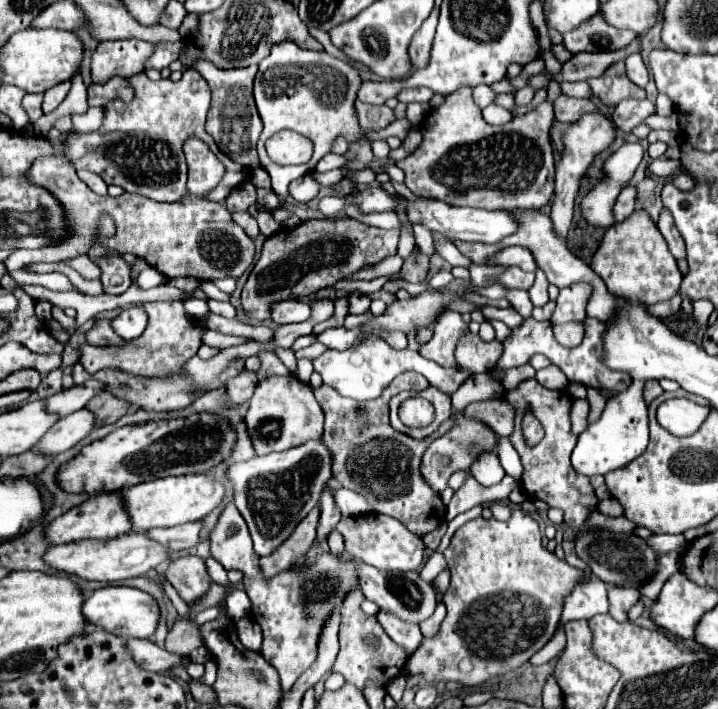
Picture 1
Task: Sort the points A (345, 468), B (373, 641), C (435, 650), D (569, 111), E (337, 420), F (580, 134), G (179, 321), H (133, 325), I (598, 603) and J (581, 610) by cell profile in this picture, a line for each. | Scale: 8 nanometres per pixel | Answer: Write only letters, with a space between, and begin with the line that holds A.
A E
B
C
D
F
G
H
I J

